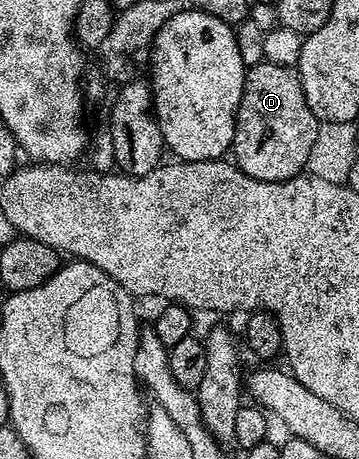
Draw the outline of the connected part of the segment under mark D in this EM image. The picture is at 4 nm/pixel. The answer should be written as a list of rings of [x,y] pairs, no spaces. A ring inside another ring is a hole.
[[[260,62],[244,76],[231,157],[235,166],[246,172],[246,176],[254,176],[254,180],[285,182],[305,169],[320,123],[314,112],[310,112],[310,104],[306,104],[299,69]]]

